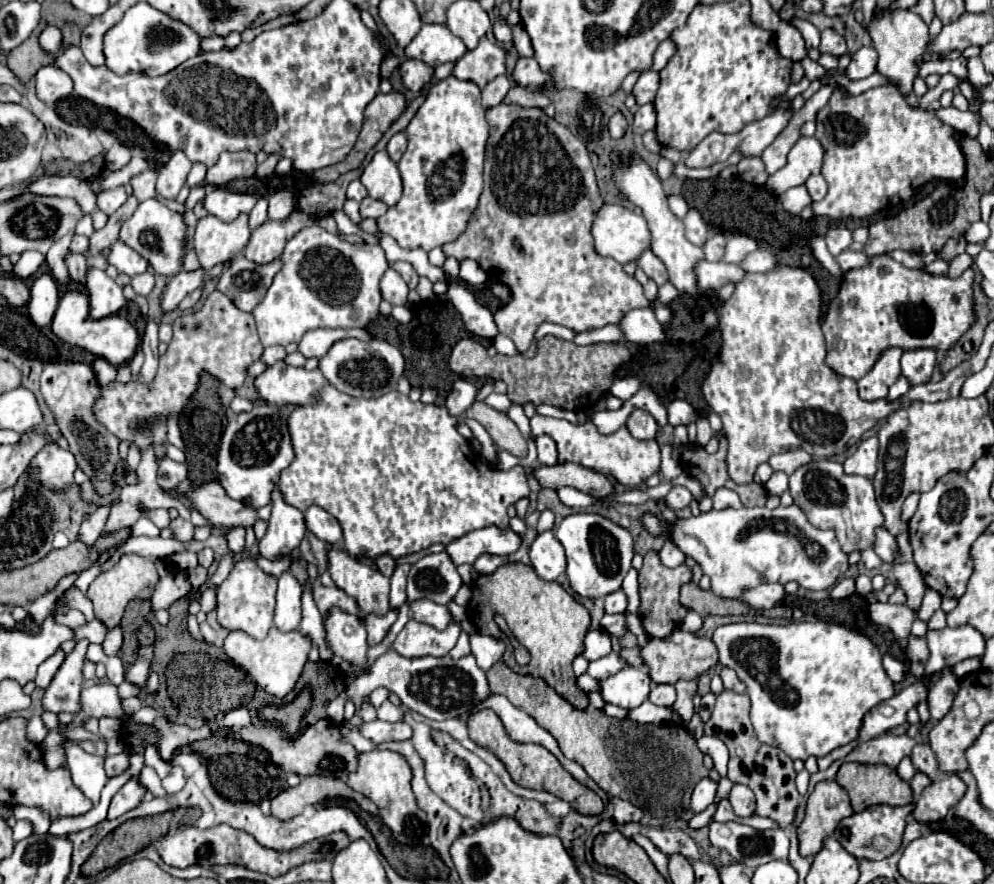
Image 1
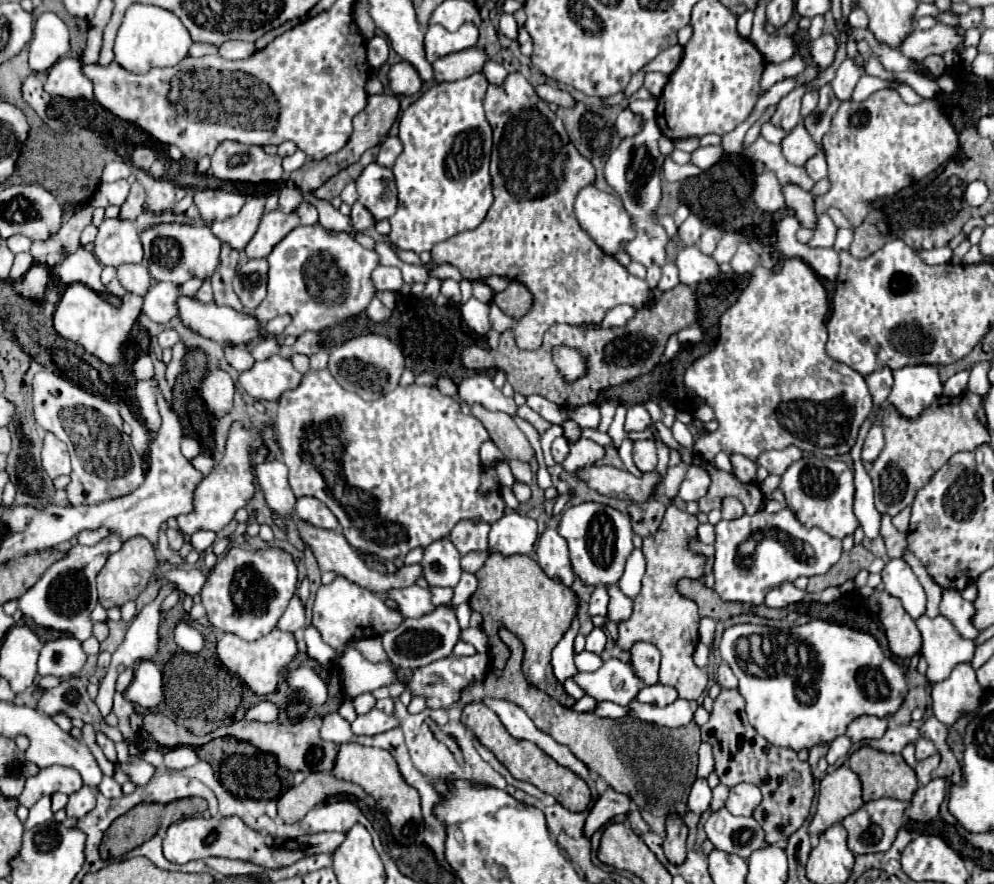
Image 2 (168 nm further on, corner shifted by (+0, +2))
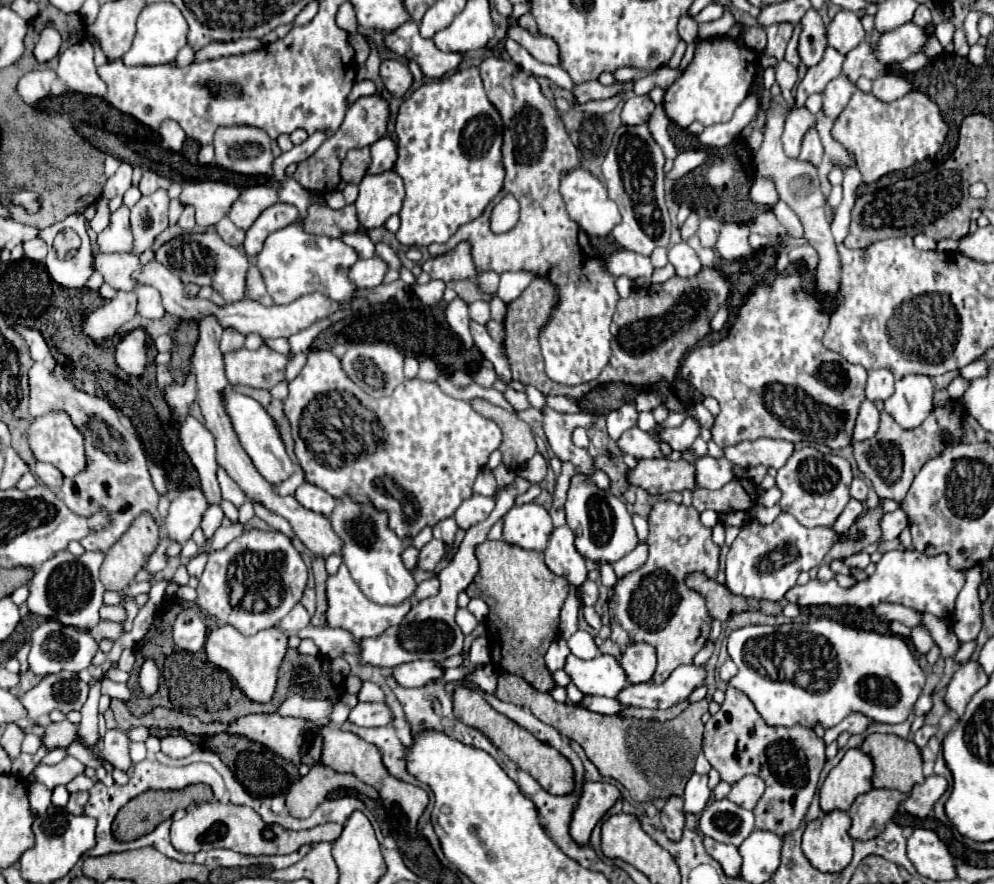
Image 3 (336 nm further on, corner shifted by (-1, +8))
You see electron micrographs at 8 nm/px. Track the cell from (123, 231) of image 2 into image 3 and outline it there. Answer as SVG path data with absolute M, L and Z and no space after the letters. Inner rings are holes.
M120 207L112 213L110 225L98 233L100 253L130 253L134 249L134 235L130 231L128 209Z

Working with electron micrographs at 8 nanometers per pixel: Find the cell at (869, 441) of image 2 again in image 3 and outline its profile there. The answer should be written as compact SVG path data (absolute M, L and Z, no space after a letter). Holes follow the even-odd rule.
M864 401L856 419L856 427L854 427L854 441L862 441L862 439L872 439L878 433L878 419L880 413L874 407L872 401Z

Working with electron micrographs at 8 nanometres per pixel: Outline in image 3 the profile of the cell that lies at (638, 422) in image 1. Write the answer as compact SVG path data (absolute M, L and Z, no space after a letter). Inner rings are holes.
M624 403L620 409L608 413L608 435L616 441L624 431L632 429L636 425L638 411L632 403Z

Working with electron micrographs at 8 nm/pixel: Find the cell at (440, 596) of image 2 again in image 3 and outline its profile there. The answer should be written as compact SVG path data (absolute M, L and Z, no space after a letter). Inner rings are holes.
M432 577L432 579L424 581L424 583L420 583L418 589L416 589L416 593L414 593L416 601L422 601L422 599L428 599L428 597L434 597L434 595L438 593L438 587L440 587L440 583L438 583L436 577Z

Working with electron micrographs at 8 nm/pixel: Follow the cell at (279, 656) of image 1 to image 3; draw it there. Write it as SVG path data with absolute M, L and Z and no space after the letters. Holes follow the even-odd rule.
M222 625L208 635L204 647L206 647L208 659L220 669L228 671L238 683L238 687L244 691L244 695L248 695L252 701L258 701L258 703L266 703L272 699L276 679L278 679L278 669L288 651L288 637L284 631L270 627L264 631L258 631L252 637L246 637L236 627Z

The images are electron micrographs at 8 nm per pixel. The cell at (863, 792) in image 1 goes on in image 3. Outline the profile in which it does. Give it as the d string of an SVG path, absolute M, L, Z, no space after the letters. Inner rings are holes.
M872 733L864 739L860 747L866 755L872 757L874 763L874 775L872 775L872 787L874 789L896 789L902 793L910 793L916 783L924 781L922 775L922 757L918 747L910 739L900 739L896 735L880 735Z

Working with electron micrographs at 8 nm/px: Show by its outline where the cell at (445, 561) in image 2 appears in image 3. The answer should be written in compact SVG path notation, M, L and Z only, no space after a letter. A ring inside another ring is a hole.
M448 517L448 519L444 519L444 521L434 525L434 537L442 539L446 543L446 547L452 547L456 531L458 531L458 525L456 525L454 517Z

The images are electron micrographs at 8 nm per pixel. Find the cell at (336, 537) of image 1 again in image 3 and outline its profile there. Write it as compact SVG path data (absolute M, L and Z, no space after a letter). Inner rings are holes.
M302 483L298 489L296 489L296 495L298 503L314 513L320 513L320 515L326 515L330 517L330 511L334 511L336 507L336 499L332 495L328 495L324 489L312 485L312 483Z

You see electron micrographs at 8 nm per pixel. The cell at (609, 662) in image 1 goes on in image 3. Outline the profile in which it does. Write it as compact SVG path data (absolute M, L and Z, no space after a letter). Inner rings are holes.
M576 631L570 639L568 639L568 647L570 651L580 657L580 659L594 659L600 655L596 643L594 643L594 637L586 631Z

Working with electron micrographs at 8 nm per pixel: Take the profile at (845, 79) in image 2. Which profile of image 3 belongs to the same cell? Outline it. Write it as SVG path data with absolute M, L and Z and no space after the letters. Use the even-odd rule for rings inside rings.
M838 75L838 79L832 79L824 89L824 111L828 117L836 119L840 111L846 107L854 93L854 83L846 75Z

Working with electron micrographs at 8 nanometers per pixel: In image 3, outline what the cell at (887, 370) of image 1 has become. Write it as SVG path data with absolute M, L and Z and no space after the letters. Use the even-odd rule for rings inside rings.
M886 369L868 371L868 385L866 385L866 399L870 401L884 401L894 393L894 375Z

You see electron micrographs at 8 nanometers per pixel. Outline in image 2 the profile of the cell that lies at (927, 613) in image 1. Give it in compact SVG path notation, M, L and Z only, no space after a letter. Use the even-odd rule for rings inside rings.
M921 615L915 619L917 629L921 631L921 655L927 659L927 681L939 683L949 677L955 665L969 663L975 653L975 645L969 639L963 639L955 629L953 623L943 617L927 617Z

